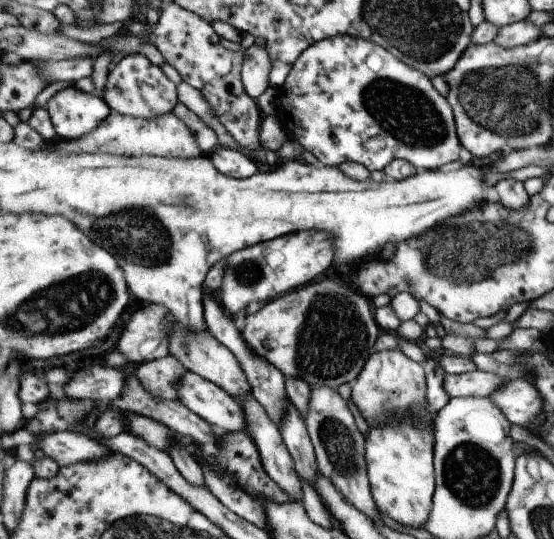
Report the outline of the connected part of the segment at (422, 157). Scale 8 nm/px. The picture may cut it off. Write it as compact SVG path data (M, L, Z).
M340 35L313 44L301 54L293 69L289 71L283 87L277 88L277 97L277 108L289 137L299 141L305 147L305 150L310 151L317 157L320 164L326 166L335 167L345 162L357 162L365 165L369 171L384 171L385 166L389 165L391 161L401 158L413 163L417 169L436 170L443 167L443 165L447 165L447 163L457 161L459 153L461 153L462 143L457 131L456 117L448 98L443 97L433 87L430 77L427 77L423 71L407 65L400 58L395 57L388 49L369 39Z

